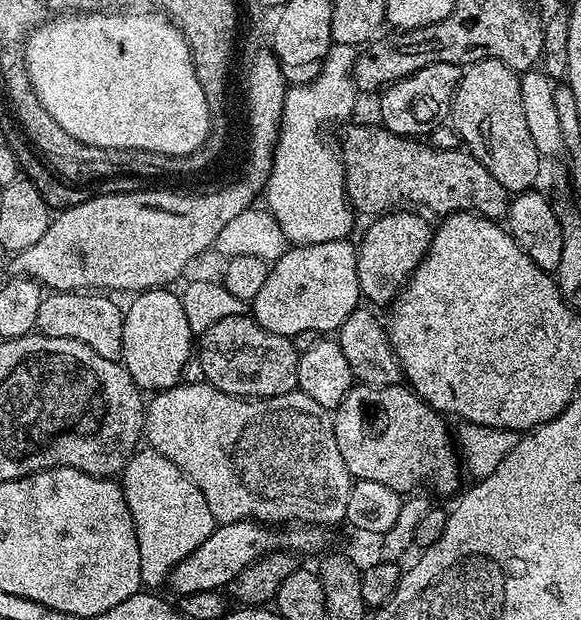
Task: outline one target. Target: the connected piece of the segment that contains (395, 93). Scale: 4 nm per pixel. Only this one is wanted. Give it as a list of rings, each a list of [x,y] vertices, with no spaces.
[[[436,62],[427,64],[427,68],[419,68],[419,72],[384,87],[379,94],[380,125],[386,130],[406,136],[432,135],[436,126],[442,125],[450,117],[453,97],[457,92],[458,84],[461,83],[462,73],[461,66],[450,62]]]

